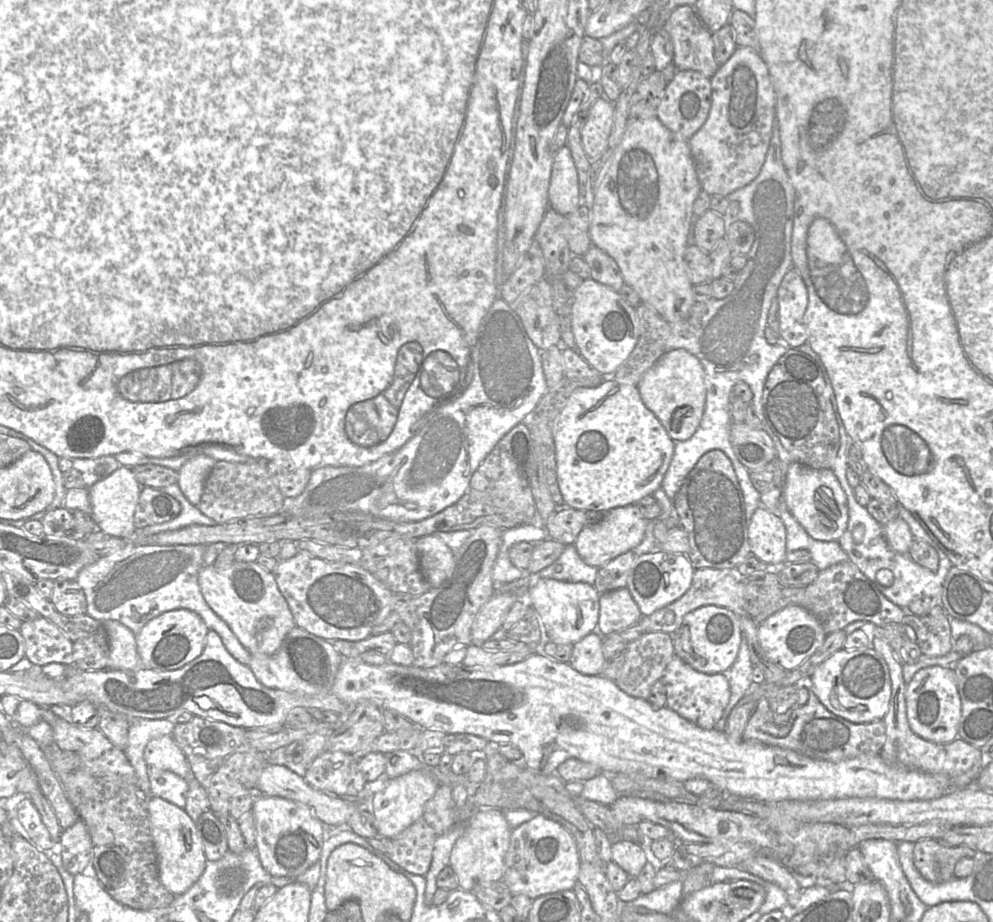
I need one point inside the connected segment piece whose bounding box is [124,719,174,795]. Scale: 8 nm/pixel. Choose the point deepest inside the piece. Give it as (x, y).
(141, 731)

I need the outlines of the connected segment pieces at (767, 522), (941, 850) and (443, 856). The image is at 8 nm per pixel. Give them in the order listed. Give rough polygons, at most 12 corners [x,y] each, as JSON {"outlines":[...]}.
{"outlines":[[[760,505],[748,526],[751,554],[770,566],[787,556],[786,529]],[[936,839],[914,845],[914,865],[924,879],[955,877],[959,859],[975,858],[966,846]],[[464,825],[437,836],[425,875],[425,904],[433,905],[436,878],[449,865]]]}

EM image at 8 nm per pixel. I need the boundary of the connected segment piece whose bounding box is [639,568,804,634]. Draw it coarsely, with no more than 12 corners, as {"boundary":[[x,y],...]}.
{"boundary":[[695,568],[680,598],[642,616],[648,633],[672,634],[687,613],[727,608],[761,623],[801,605],[804,587],[776,572]]}

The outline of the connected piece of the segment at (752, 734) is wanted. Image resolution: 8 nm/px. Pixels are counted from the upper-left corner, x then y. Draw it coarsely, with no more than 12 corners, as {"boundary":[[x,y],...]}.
{"boundary":[[769,697],[762,698],[748,720],[744,737],[777,745],[790,724],[775,724]]}

